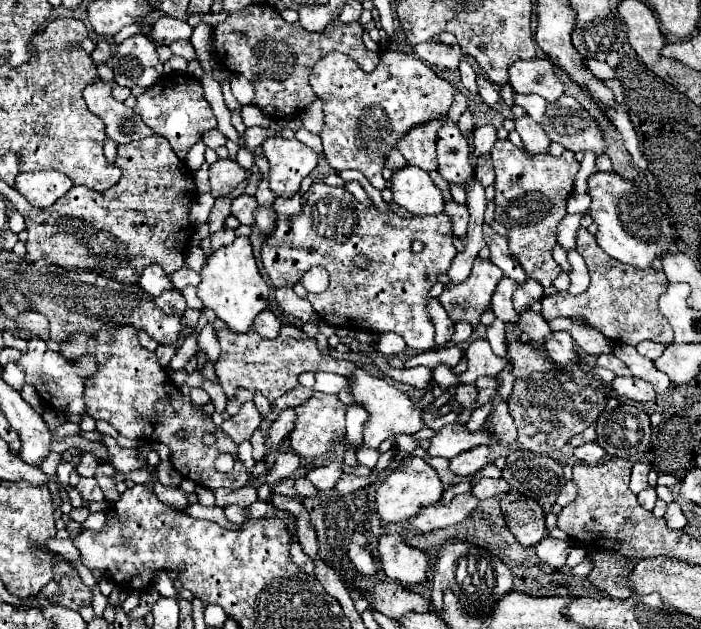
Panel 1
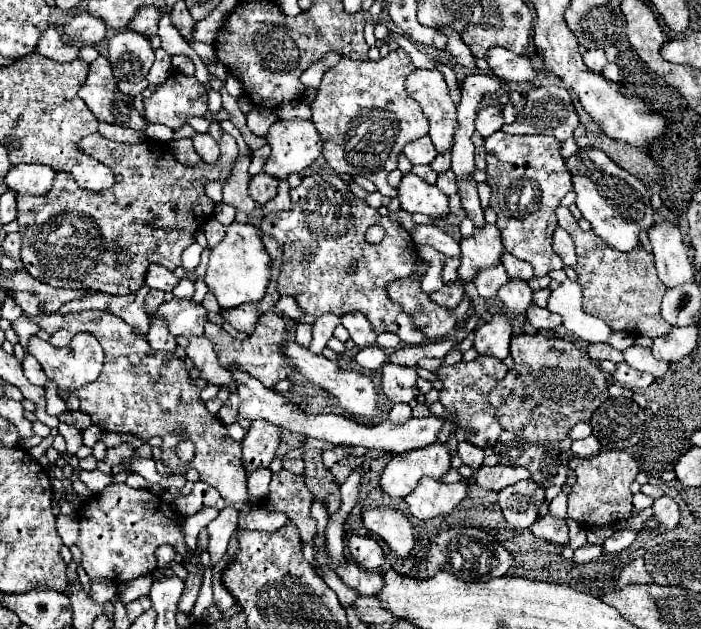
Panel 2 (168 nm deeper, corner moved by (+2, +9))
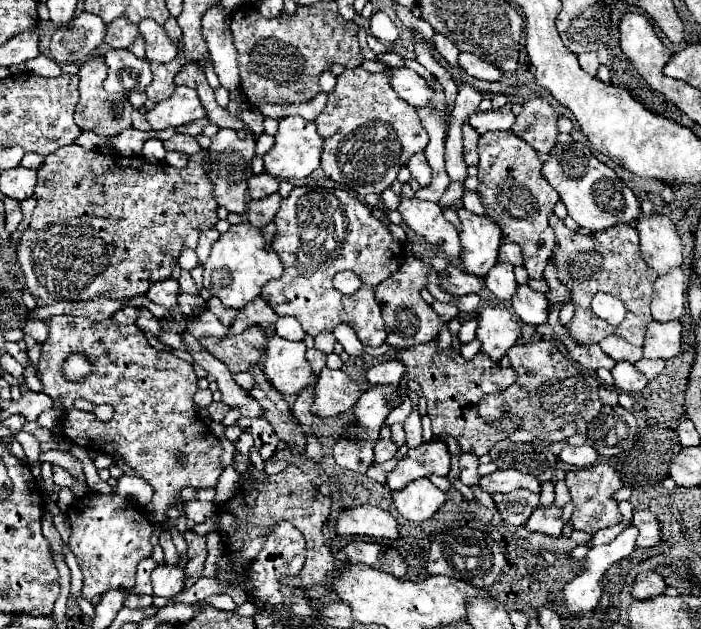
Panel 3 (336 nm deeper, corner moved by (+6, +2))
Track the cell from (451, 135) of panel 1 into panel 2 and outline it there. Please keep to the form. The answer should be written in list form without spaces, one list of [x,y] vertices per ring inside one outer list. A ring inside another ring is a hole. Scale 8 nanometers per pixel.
[[[415,69],[405,81],[405,89],[425,113],[429,121],[429,137],[437,151],[449,151],[457,129],[457,109],[443,75],[437,69]]]

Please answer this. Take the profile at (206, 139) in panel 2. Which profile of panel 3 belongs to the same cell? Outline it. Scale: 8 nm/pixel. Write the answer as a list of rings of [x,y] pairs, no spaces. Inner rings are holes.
[[[175,134],[173,138],[165,140],[165,150],[177,150],[177,152],[185,152],[185,154],[197,154],[201,152],[201,146],[197,144],[197,140],[189,134]]]

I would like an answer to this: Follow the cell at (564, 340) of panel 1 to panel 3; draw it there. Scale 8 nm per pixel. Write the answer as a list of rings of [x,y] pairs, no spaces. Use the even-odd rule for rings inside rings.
[[[519,286],[517,296],[513,296],[511,300],[511,306],[515,314],[521,318],[521,322],[531,326],[547,324],[549,302],[545,296],[541,296],[539,292],[533,292],[529,286]]]

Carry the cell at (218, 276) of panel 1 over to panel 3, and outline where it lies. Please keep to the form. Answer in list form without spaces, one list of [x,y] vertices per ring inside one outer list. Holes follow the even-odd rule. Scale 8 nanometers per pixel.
[[[243,222],[237,226],[231,226],[227,232],[219,236],[219,240],[213,244],[211,256],[203,264],[203,286],[211,292],[211,296],[217,296],[225,308],[243,308],[251,300],[255,300],[263,286],[269,280],[275,280],[283,272],[283,264],[275,250],[263,240],[261,230]]]

